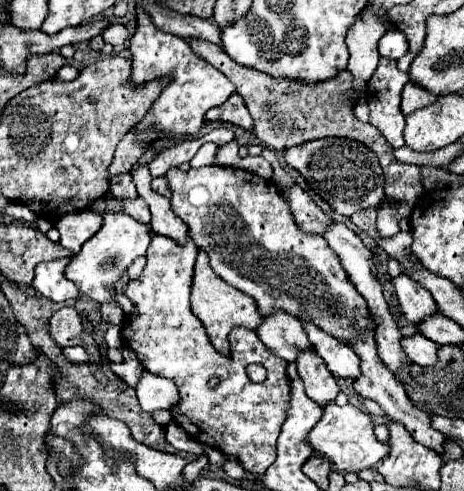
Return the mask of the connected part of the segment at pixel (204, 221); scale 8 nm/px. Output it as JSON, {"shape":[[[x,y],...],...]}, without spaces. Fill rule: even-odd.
{"shape":[[[210,165],[210,167],[200,167],[200,169],[188,169],[180,171],[178,167],[168,169],[166,173],[172,197],[170,205],[172,211],[190,227],[190,235],[198,249],[210,253],[210,265],[216,271],[218,277],[222,277],[226,283],[232,287],[244,291],[250,295],[256,303],[262,315],[270,313],[272,309],[284,309],[294,317],[304,317],[312,319],[320,329],[328,331],[332,337],[348,343],[358,355],[360,355],[360,365],[362,365],[362,375],[360,379],[354,381],[356,393],[360,393],[366,399],[376,401],[388,419],[400,421],[408,433],[422,445],[442,453],[442,441],[446,439],[440,431],[430,427],[430,419],[426,413],[418,411],[412,403],[410,397],[406,395],[404,385],[376,359],[376,343],[374,343],[374,333],[372,333],[372,321],[368,317],[366,305],[362,295],[354,289],[350,283],[346,271],[340,267],[340,261],[336,259],[336,253],[328,247],[326,239],[320,235],[306,233],[294,219],[288,203],[284,203],[284,197],[280,195],[278,187],[262,179],[250,171],[236,169],[236,167],[220,167],[220,165]]]}

